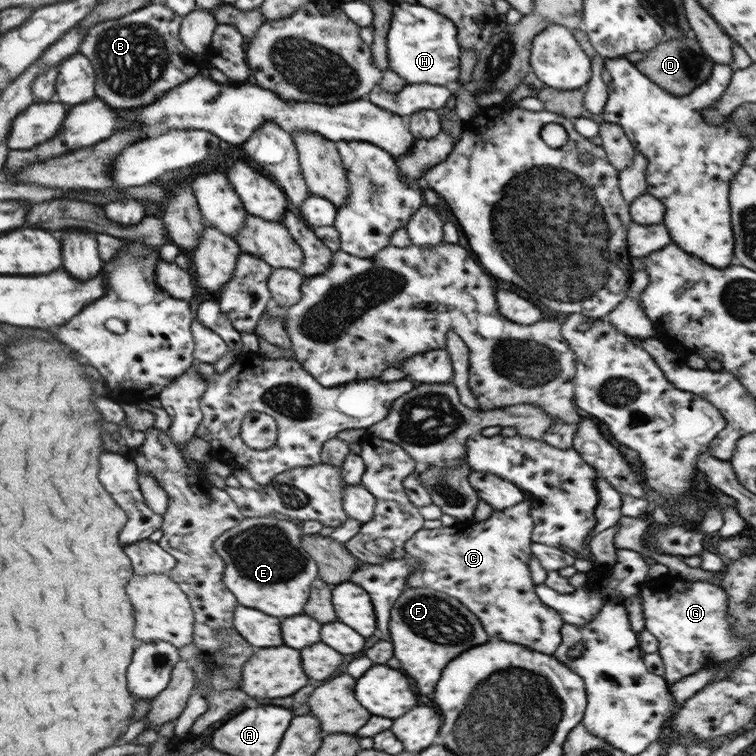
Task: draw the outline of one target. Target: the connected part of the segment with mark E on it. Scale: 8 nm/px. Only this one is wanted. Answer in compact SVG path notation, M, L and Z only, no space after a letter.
M270 516L245 518L214 541L215 551L225 564L223 581L237 598L237 604L286 618L302 614L310 586L318 576L316 561L301 545L299 522Z

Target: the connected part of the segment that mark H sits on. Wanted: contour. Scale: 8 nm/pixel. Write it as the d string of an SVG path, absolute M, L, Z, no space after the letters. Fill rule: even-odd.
M418 3L394 4L391 25L387 32L389 68L410 84L422 82L454 87L460 74L458 29L438 11Z

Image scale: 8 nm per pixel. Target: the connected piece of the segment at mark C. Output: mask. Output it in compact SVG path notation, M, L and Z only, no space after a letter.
M528 498L524 501L516 504L516 506L510 506L508 509L504 510L493 510L492 514L482 522L478 521L467 521L460 522L457 526L454 527L445 527L442 525L439 528L434 529L420 529L418 532L415 532L406 542L405 542L405 552L409 556L414 558L419 558L421 565L413 572L407 576L407 587L409 588L433 588L434 590L442 591L443 593L448 594L448 596L453 596L456 600L459 600L466 608L470 609L470 612L473 612L478 618L484 630L488 632L488 636L496 636L498 640L504 640L504 642L513 642L520 646L530 648L536 652L541 652L542 654L553 655L554 651L560 646L562 642L561 637L561 628L565 623L562 620L562 617L550 606L546 606L536 594L535 585L532 577L531 570L529 567L530 559L533 557L533 552L531 551L532 533L534 528L534 521L531 517L530 506L532 506L533 499Z

